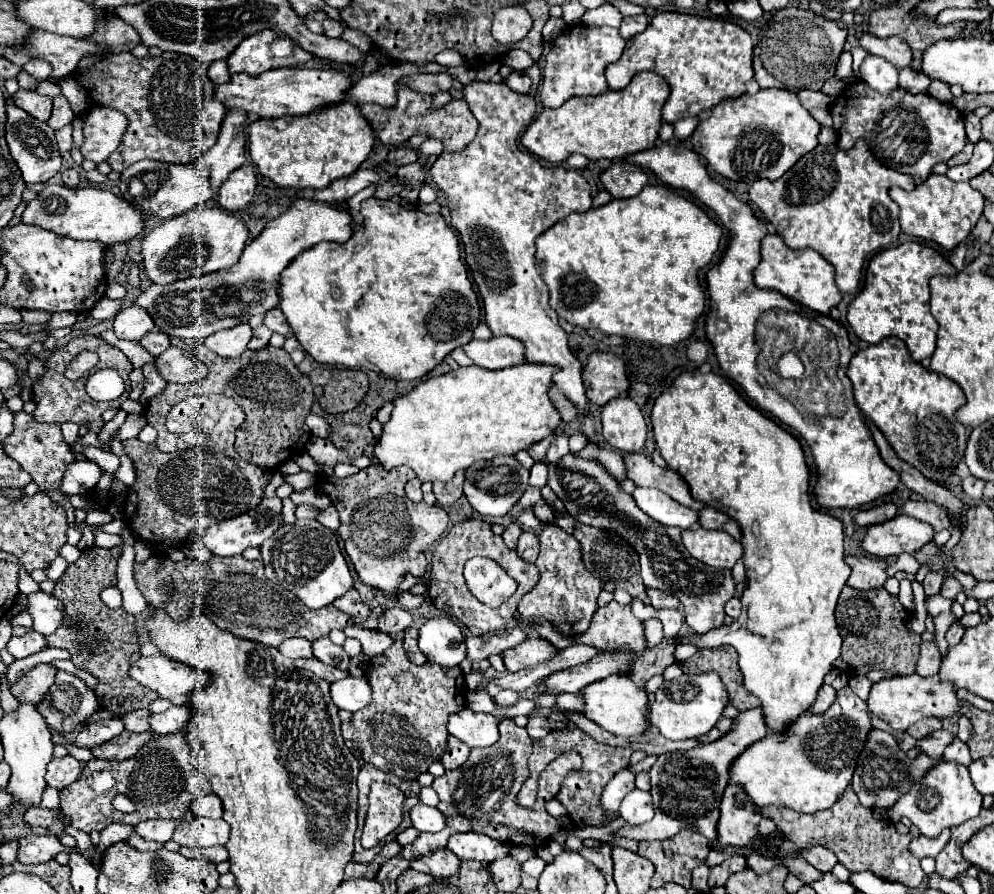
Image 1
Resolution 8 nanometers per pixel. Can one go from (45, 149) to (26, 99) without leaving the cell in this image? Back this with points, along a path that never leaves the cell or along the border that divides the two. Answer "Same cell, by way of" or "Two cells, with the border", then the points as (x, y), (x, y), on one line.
Two cells, with the border (14, 104), (16, 104), (18, 108), (25, 110), (30, 116), (34, 116), (34, 118), (37, 118), (42, 122), (47, 122)

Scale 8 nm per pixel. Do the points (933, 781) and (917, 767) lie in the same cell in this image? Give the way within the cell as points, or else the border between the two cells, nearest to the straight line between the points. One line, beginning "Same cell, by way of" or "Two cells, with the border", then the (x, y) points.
Two cells, with the border (906, 794), (910, 791), (910, 788), (913, 788), (919, 781), (922, 781), (922, 778), (932, 768), (935, 768), (942, 762), (952, 761)

